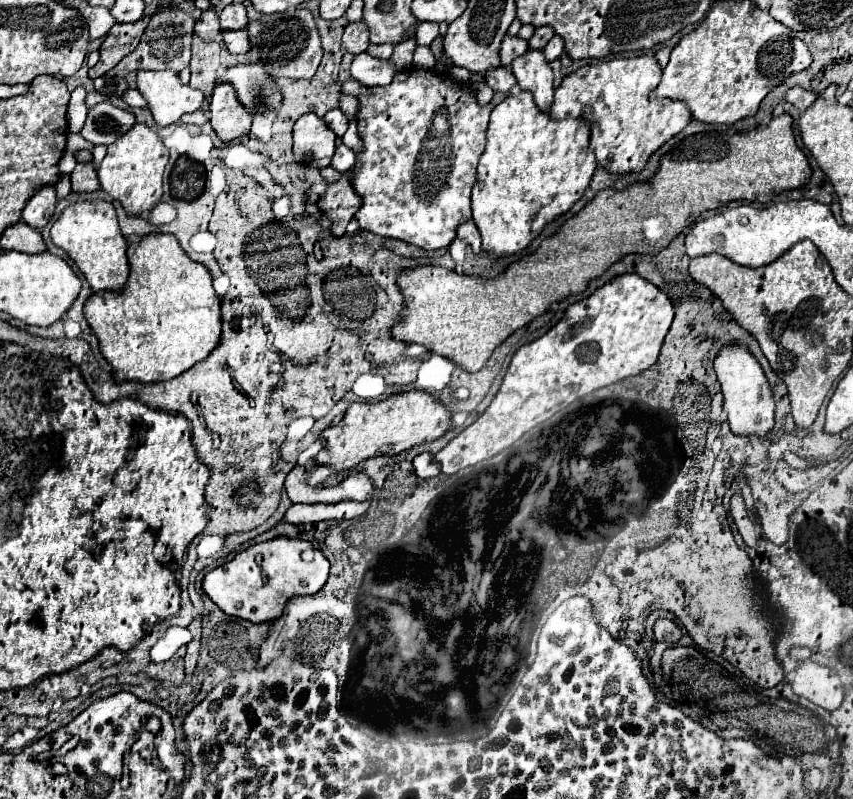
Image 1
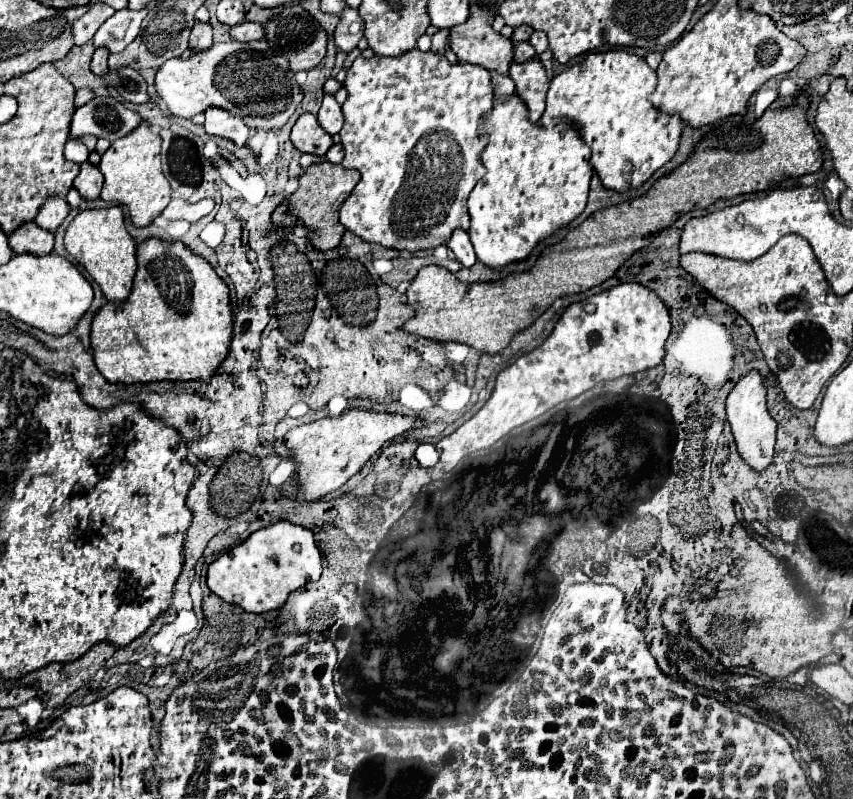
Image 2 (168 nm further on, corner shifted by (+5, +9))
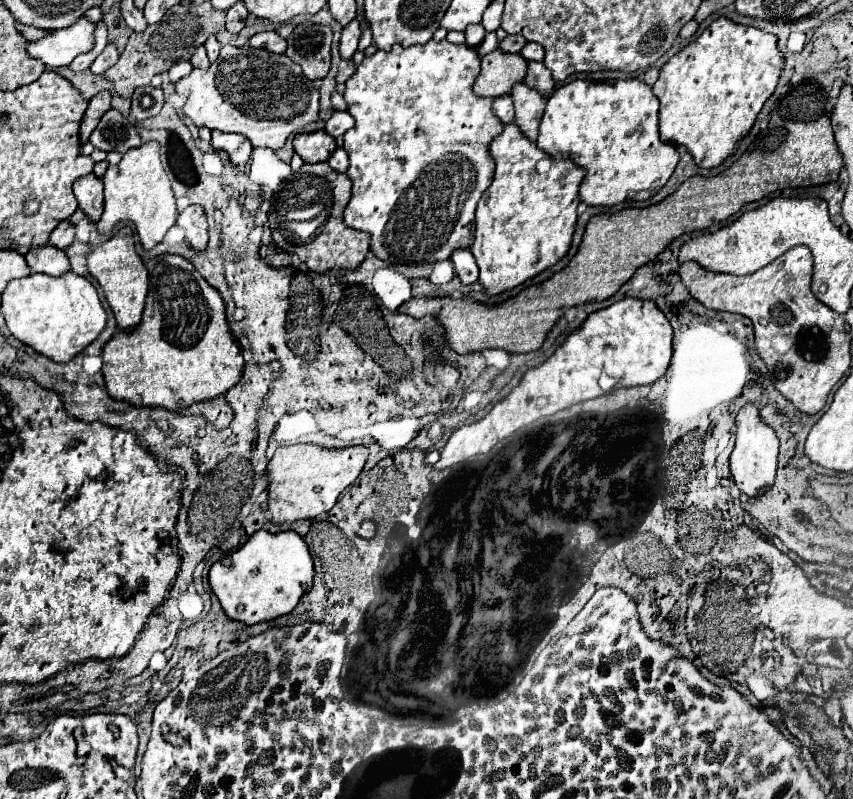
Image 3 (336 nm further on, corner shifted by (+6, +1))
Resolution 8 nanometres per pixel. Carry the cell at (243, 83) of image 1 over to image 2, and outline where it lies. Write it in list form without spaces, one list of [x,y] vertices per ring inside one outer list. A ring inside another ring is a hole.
[[[229,40],[217,42],[187,60],[167,60],[155,76],[155,88],[175,116],[191,118],[209,106],[217,106],[241,118],[249,128],[279,130],[303,100],[303,90],[293,76],[295,72],[289,70],[285,58],[273,54],[273,48],[265,40]]]

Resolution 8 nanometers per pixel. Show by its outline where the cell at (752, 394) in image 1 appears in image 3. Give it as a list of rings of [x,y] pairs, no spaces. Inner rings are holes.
[[[754,402],[742,406],[736,416],[736,444],[730,454],[730,470],[736,486],[748,496],[760,496],[768,490],[776,476],[776,458],[778,458],[778,436],[776,432],[762,420],[760,408]]]

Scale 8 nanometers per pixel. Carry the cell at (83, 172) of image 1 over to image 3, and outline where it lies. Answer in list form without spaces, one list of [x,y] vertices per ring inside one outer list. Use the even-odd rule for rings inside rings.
[[[94,174],[82,176],[74,182],[74,194],[78,200],[78,208],[86,212],[86,216],[94,222],[100,220],[100,214],[104,210],[104,194],[102,194],[102,180]]]

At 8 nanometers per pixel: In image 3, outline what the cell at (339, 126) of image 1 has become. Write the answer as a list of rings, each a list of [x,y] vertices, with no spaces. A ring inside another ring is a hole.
[[[334,110],[330,120],[326,120],[326,126],[324,126],[324,132],[332,138],[338,138],[342,136],[346,130],[350,130],[354,126],[354,118],[352,114],[348,112],[340,112],[340,110]]]

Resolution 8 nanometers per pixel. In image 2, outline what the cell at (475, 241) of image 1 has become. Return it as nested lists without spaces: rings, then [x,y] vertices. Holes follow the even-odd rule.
[[[455,230],[451,240],[447,242],[447,246],[453,250],[455,258],[465,266],[465,268],[471,268],[475,262],[477,262],[477,256],[475,256],[475,250],[471,246],[471,240],[469,240],[469,234],[465,230]]]

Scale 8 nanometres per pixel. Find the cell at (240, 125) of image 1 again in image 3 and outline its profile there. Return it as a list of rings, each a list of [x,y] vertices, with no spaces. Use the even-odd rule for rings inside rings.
[[[212,130],[210,144],[214,150],[226,150],[234,166],[244,166],[252,150],[252,144],[242,134],[226,134],[220,130]]]

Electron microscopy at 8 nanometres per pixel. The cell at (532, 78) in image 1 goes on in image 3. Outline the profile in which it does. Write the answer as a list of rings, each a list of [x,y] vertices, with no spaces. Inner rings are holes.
[[[518,82],[512,88],[512,100],[514,100],[514,110],[516,110],[514,122],[518,124],[518,128],[528,140],[536,142],[538,124],[546,106],[546,96],[538,92],[536,88],[530,88],[528,84]]]

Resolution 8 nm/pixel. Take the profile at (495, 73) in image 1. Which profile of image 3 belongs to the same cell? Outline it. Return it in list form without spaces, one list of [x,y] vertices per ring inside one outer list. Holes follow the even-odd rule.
[[[510,96],[492,98],[492,110],[502,122],[512,122],[514,120],[514,108],[512,108],[512,98]]]

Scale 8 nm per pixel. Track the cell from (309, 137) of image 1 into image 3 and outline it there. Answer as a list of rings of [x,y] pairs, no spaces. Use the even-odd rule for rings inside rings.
[[[324,130],[304,132],[294,136],[294,150],[304,162],[326,162],[334,152],[336,142]]]

